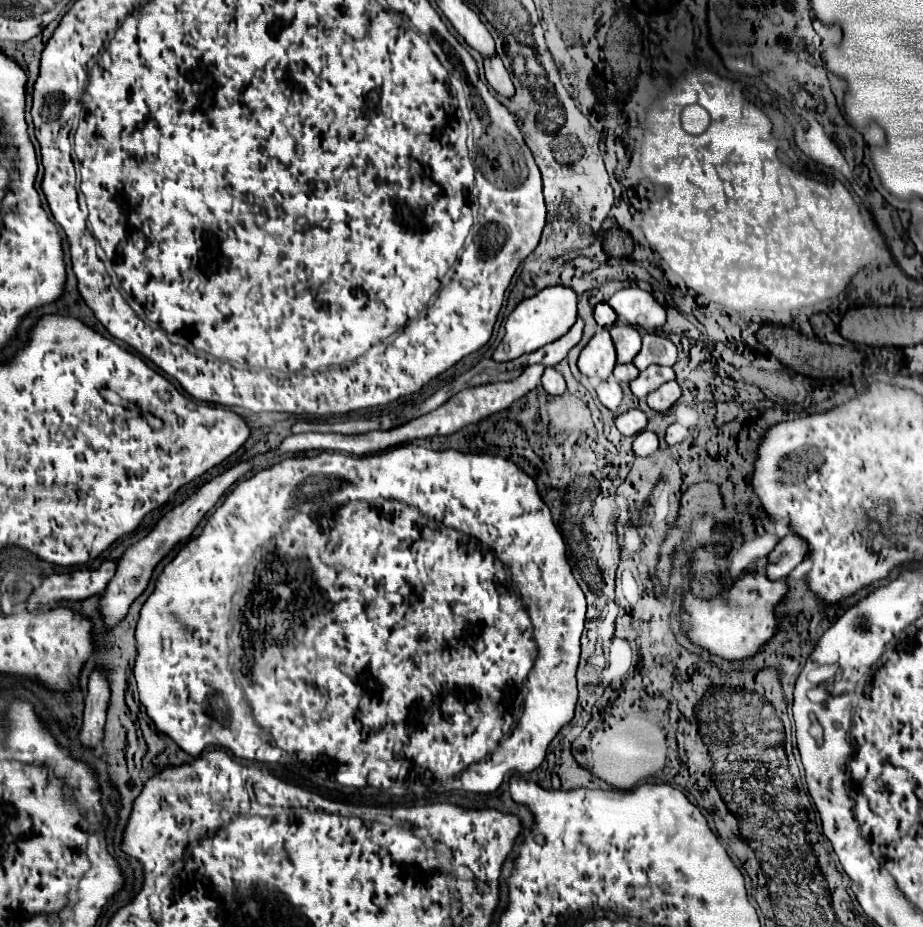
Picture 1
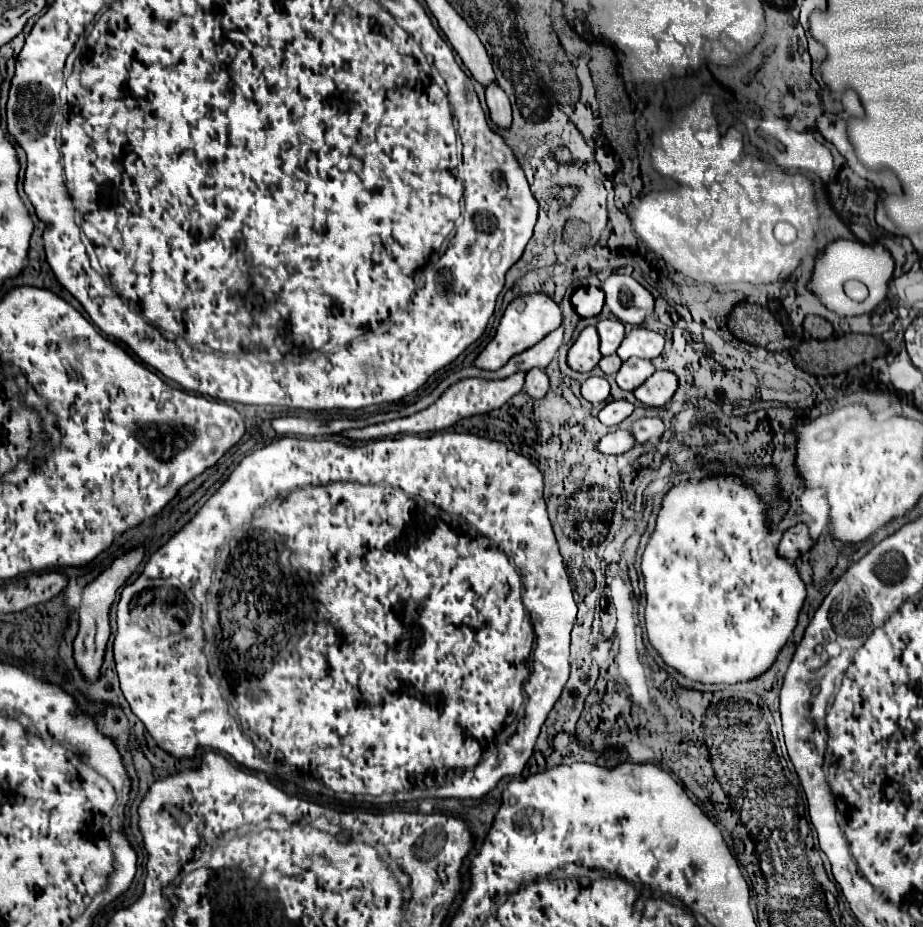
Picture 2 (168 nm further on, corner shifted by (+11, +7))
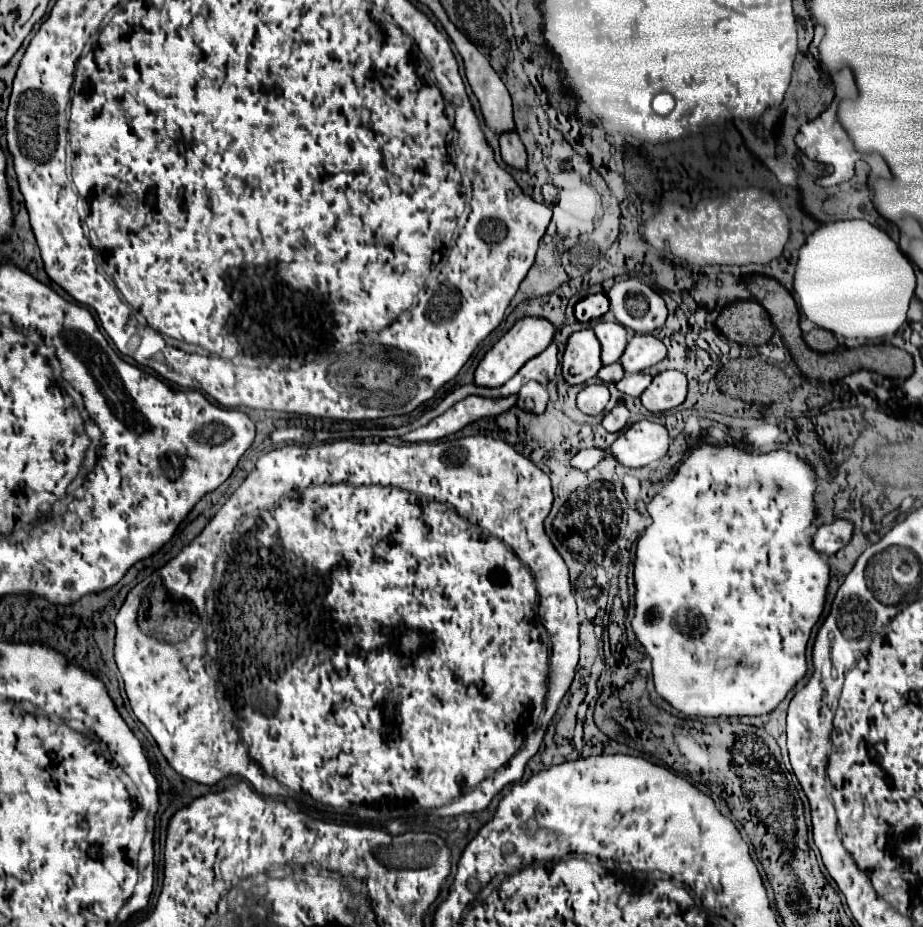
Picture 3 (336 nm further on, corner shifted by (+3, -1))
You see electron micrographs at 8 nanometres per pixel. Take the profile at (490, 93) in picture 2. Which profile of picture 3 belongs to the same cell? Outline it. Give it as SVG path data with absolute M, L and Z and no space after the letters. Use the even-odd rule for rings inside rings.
M509 132L509 134L501 134L499 136L499 144L501 144L501 158L507 166L517 168L517 170L525 170L527 166L527 154L525 154L525 146L521 144L517 132Z

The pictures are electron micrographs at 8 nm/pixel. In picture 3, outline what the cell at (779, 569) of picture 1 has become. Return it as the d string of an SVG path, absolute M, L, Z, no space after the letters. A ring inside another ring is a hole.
M835 520L833 524L819 526L819 530L813 536L813 546L819 552L835 554L843 546L849 544L853 536L853 522L851 520Z

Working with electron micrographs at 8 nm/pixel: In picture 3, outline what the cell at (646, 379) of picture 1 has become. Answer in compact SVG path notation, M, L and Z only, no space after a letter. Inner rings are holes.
M639 372L639 374L629 374L625 376L623 380L619 380L615 386L619 392L623 394L629 394L629 396L641 396L643 390L649 386L651 382L651 376L645 374L645 372Z

